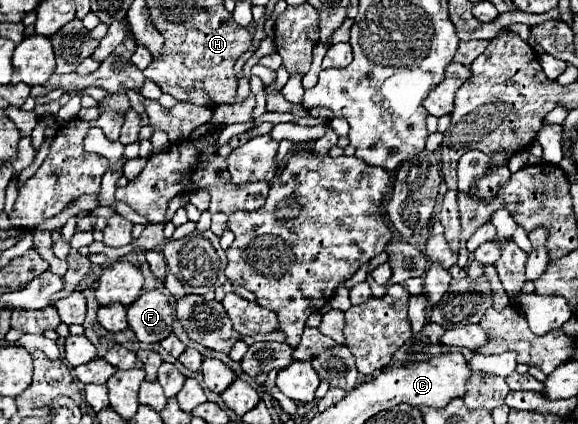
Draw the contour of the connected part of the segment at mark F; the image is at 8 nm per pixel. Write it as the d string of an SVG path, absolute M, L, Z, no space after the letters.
M159 290L145 292L127 308L127 320L139 342L159 342L167 338L171 334L169 298Z

